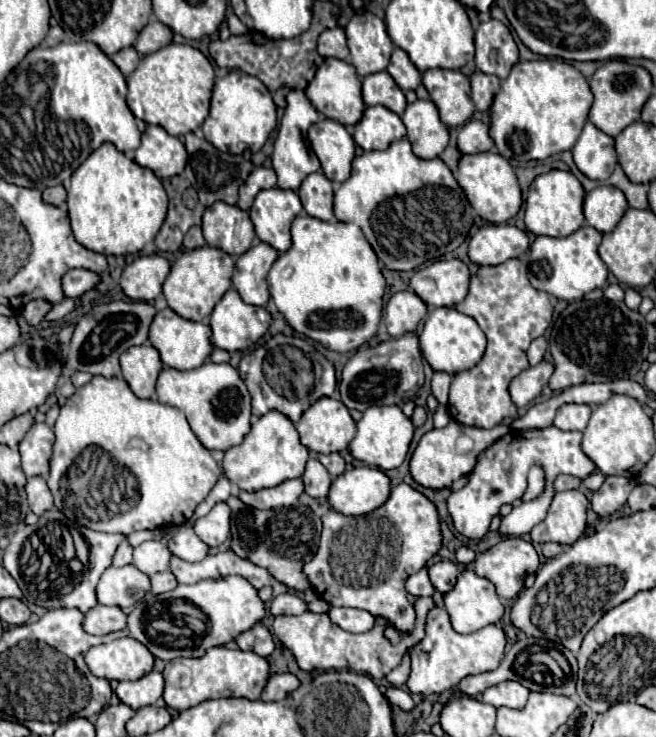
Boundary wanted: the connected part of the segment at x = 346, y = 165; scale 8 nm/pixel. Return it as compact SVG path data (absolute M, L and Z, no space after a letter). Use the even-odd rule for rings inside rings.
M323 118L319 120L317 124L313 124L307 132L307 142L311 146L311 150L315 152L315 156L319 158L321 162L321 168L323 168L323 174L335 184L339 186L341 182L345 182L351 174L351 162L355 158L355 142L351 138L351 134L345 130L343 124L335 122L335 120L329 120L329 118Z

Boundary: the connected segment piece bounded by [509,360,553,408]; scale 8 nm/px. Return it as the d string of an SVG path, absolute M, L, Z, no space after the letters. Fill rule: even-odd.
M545 360L533 368L523 370L517 378L513 378L513 382L509 386L509 394L511 394L513 404L517 408L529 406L541 394L543 386L547 384L551 374L553 374L553 364L545 362Z

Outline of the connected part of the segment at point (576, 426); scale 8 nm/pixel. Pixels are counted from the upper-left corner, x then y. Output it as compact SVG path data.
M563 404L557 410L553 426L561 430L585 430L591 416L591 406L587 404Z

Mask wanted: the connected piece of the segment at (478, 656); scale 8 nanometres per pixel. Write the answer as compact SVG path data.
M435 606L427 614L425 638L411 650L411 674L407 680L407 688L411 690L411 694L423 694L423 696L447 692L465 676L495 670L503 658L505 644L507 638L501 626L491 624L473 634L459 634L451 628L447 610Z

